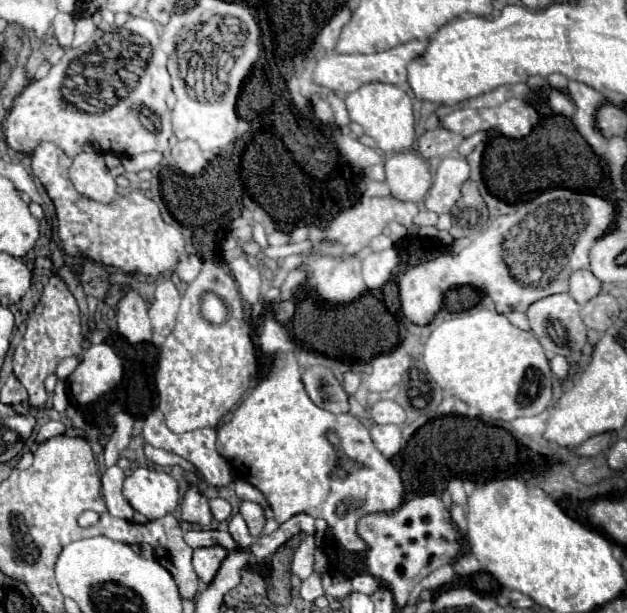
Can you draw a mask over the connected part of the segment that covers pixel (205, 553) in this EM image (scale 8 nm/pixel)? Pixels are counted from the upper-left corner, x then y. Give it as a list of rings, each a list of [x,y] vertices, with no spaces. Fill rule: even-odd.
[[[212,545],[212,547],[202,547],[194,551],[194,569],[198,573],[198,577],[208,585],[212,581],[212,577],[216,575],[222,559],[226,557],[226,549],[222,545]]]

